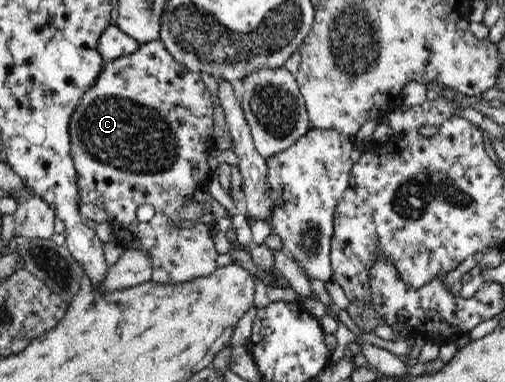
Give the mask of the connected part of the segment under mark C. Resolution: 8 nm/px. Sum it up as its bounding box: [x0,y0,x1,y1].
[69,39,219,285]

